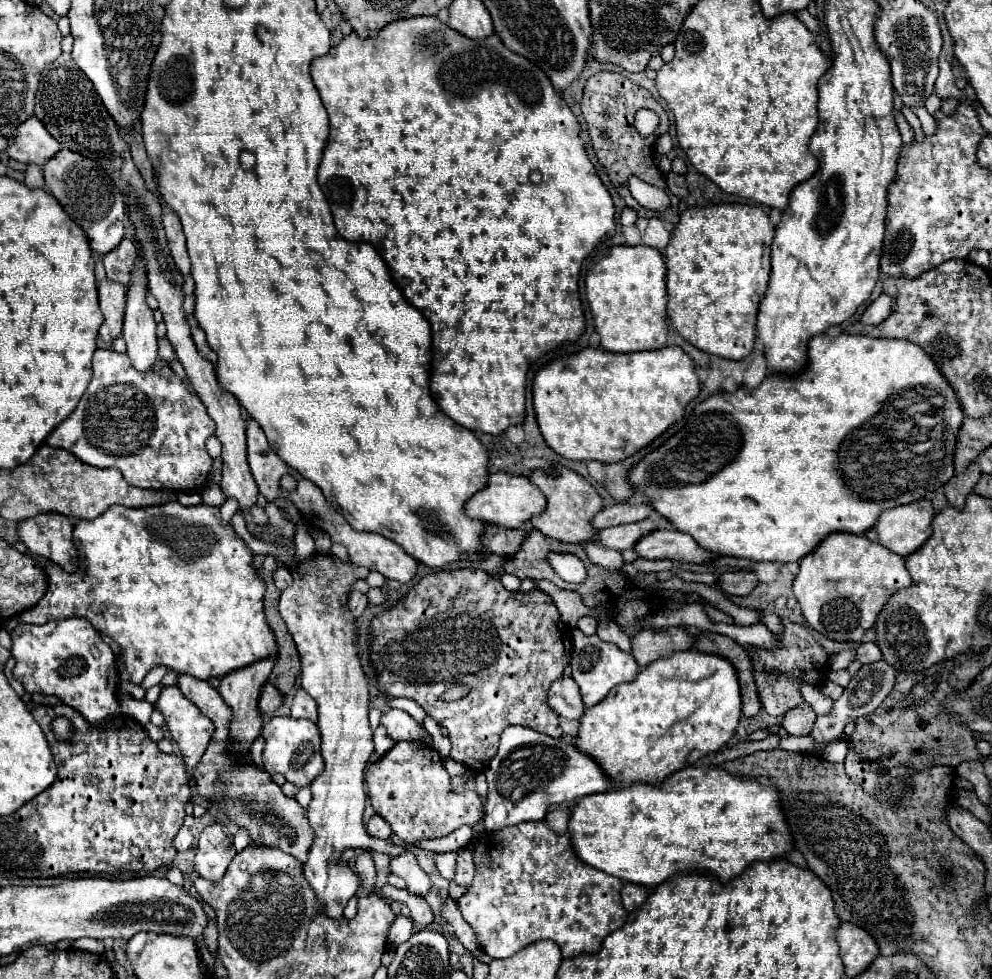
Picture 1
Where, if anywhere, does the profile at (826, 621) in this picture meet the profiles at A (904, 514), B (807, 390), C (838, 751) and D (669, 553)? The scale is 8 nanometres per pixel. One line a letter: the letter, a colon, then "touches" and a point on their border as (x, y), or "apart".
A: touches (890, 550)
B: touches (829, 534)
C: apart
D: apart

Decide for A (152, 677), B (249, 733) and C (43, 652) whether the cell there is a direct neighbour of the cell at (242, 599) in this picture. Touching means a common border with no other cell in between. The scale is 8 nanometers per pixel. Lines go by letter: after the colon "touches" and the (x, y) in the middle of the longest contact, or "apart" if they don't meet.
A: touches (153, 668)
B: touches (247, 664)
C: touches (66, 618)

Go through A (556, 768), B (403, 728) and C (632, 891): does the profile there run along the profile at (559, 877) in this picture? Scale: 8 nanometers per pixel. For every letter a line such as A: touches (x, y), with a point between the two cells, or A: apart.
A: touches (514, 825)
B: apart
C: touches (620, 898)

